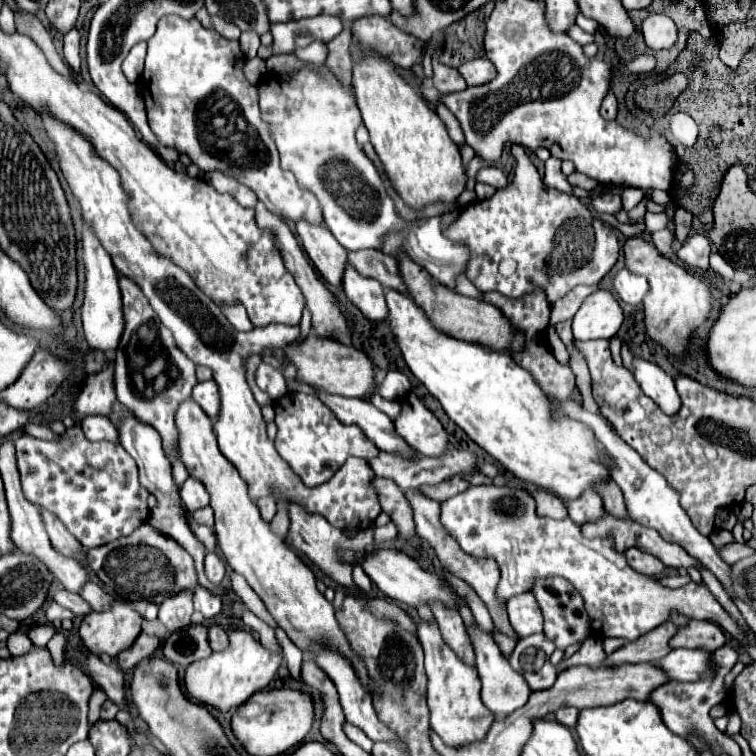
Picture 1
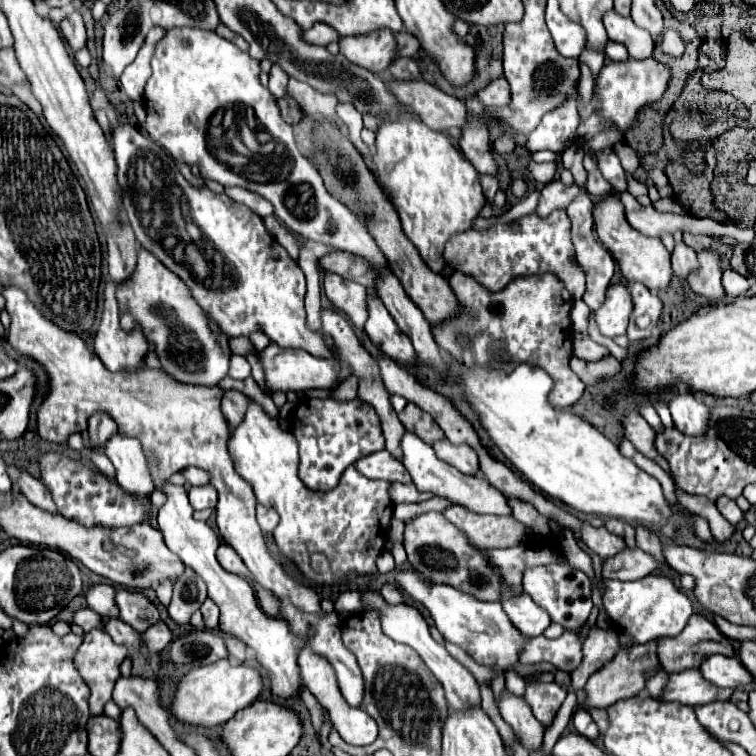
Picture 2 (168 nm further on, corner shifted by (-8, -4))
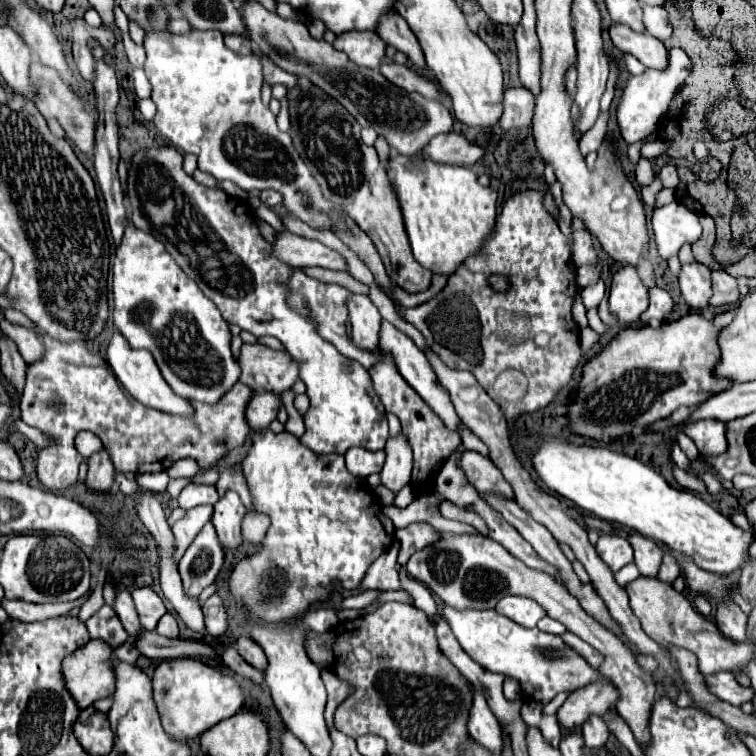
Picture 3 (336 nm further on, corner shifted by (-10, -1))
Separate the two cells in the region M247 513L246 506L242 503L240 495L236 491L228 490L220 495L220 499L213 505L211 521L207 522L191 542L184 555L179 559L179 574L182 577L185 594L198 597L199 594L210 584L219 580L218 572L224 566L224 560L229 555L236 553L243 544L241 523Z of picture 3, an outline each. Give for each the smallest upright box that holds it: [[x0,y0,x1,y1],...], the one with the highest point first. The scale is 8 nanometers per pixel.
[[212,490,247,555],[179,521,229,597]]

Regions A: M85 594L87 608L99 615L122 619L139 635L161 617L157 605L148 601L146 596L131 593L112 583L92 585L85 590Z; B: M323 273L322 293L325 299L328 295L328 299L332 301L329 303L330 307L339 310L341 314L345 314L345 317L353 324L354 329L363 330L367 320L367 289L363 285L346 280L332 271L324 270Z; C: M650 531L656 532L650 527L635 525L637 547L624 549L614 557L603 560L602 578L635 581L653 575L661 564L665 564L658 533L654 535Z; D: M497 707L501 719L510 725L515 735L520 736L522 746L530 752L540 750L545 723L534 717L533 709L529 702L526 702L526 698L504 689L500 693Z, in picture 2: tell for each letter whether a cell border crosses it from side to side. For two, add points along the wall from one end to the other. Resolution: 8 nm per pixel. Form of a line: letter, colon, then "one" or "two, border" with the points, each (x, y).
A: two, border (118, 588), (114, 593), (113, 600), (119, 617)
B: one
C: two, border (637, 546), (651, 554), (661, 563)
D: one

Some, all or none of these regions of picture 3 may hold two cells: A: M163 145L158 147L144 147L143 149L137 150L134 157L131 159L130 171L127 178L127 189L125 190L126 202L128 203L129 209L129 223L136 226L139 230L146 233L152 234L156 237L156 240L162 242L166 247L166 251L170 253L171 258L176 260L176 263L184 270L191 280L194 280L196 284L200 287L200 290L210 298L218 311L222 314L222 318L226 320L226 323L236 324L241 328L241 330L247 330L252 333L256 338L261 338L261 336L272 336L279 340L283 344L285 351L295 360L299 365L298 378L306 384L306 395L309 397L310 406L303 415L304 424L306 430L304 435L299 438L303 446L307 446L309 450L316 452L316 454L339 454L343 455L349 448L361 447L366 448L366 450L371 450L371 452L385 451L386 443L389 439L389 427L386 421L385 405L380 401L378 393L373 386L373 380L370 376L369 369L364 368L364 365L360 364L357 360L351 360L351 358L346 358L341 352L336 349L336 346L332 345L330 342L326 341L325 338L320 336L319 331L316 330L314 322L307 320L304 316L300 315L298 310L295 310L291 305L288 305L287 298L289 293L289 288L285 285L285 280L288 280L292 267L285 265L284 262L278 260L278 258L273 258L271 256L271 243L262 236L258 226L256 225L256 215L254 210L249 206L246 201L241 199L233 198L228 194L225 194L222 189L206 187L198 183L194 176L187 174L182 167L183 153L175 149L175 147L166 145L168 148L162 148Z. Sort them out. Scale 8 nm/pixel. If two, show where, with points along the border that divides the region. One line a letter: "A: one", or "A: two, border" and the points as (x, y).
A: one

